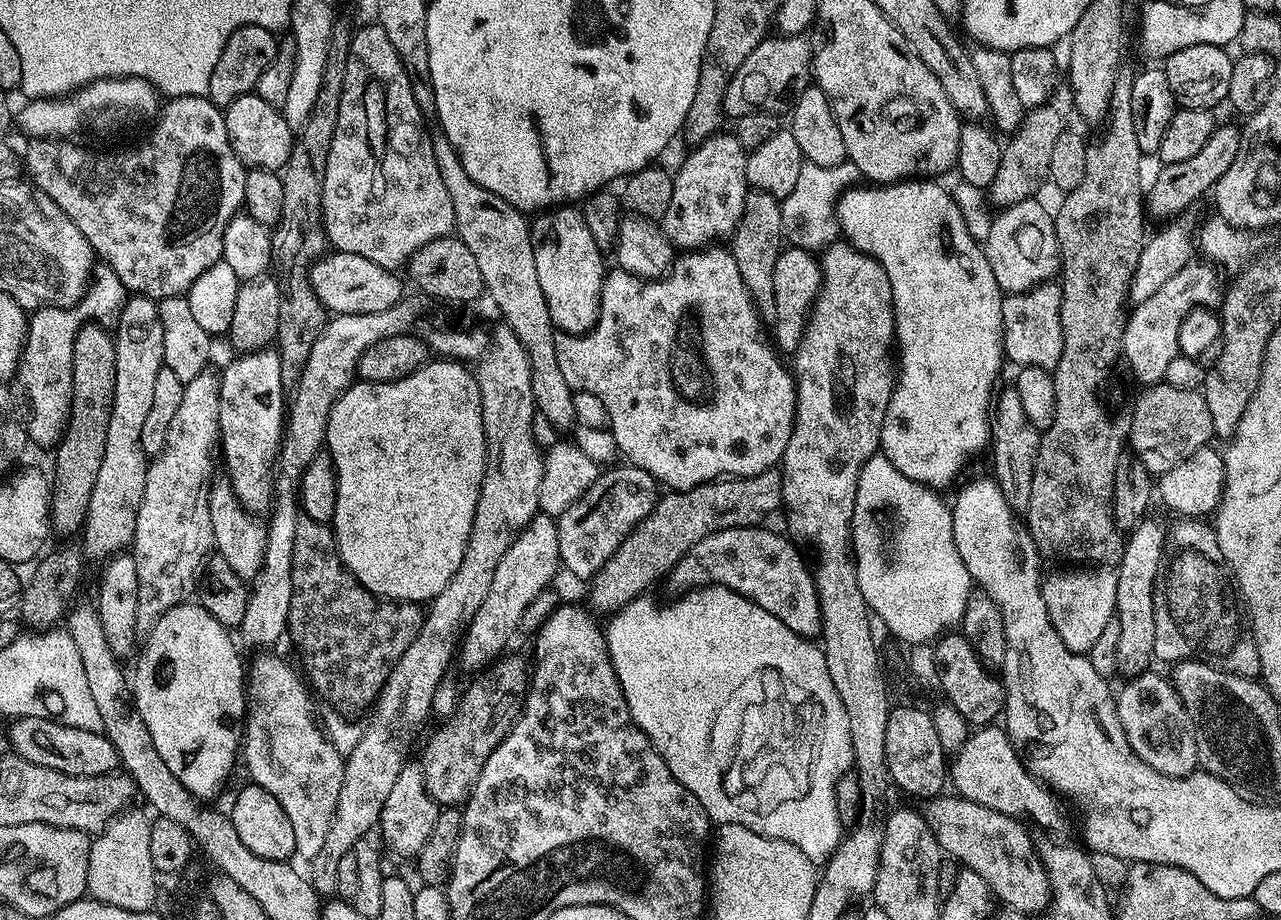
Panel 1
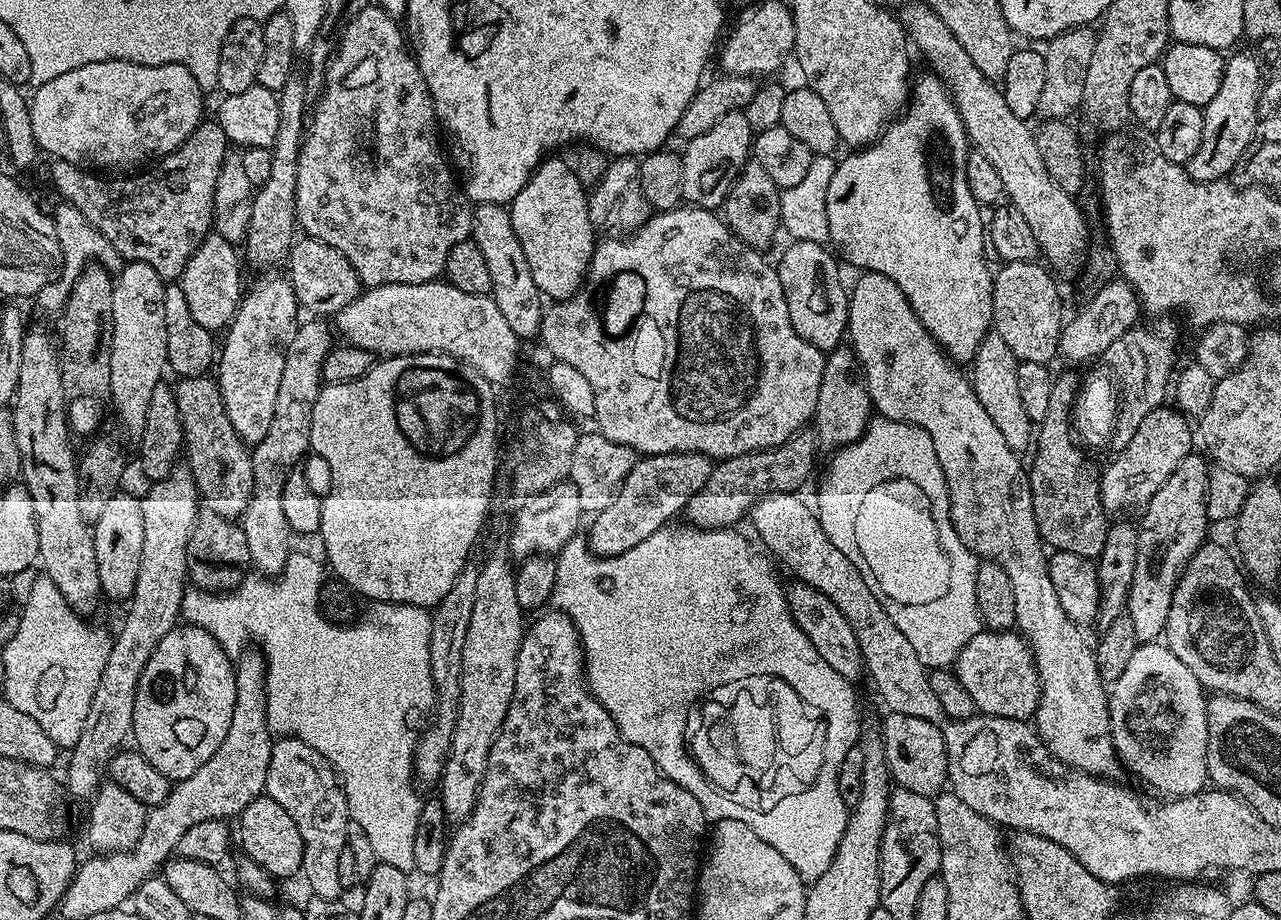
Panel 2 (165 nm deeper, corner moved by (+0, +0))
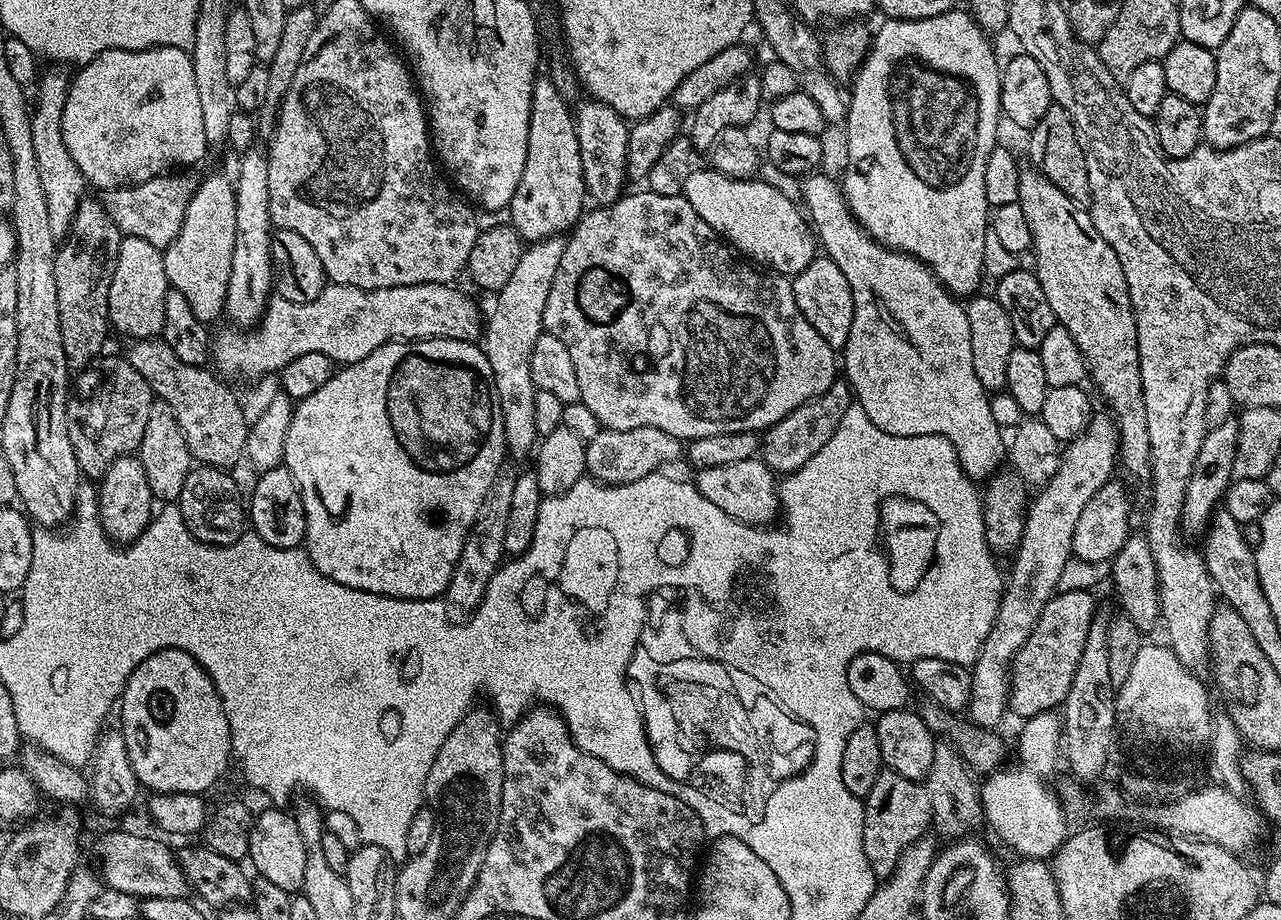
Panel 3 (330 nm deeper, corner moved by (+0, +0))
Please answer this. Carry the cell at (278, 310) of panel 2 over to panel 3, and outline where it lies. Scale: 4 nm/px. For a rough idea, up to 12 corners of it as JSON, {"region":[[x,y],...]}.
{"region":[[268,157],[234,175],[234,258],[224,311],[252,326],[274,292]]}

